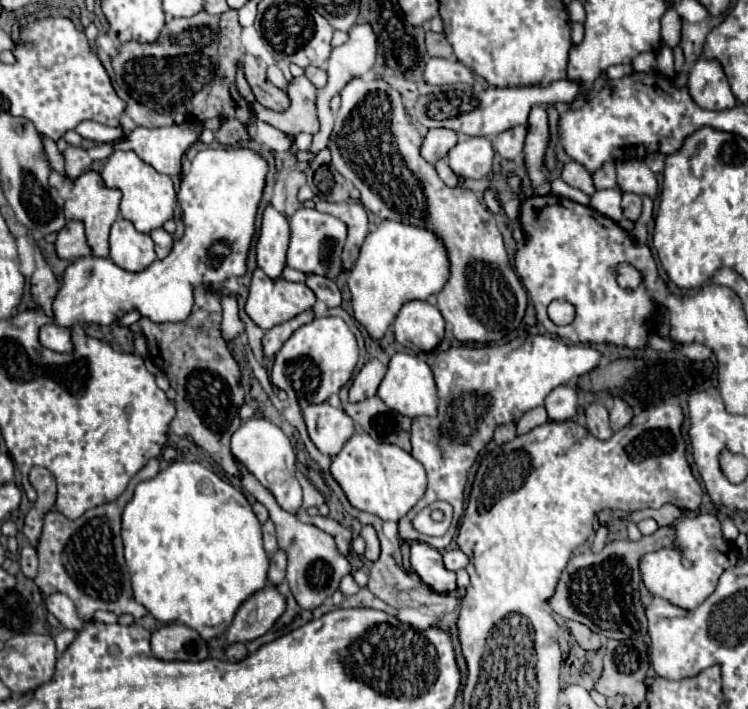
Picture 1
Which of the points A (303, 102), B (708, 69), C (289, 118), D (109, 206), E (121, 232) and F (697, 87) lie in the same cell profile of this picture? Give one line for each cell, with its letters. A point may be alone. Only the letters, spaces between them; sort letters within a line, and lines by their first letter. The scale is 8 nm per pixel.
A C
B F
D
E

